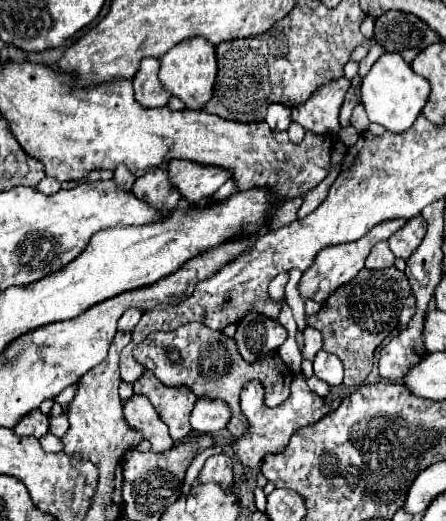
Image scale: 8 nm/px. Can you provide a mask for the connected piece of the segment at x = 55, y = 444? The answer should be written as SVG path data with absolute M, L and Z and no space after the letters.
M50 432L40 438L40 444L42 444L42 448L44 448L46 452L60 452L60 450L62 450L62 440L56 438L56 436L50 434Z

